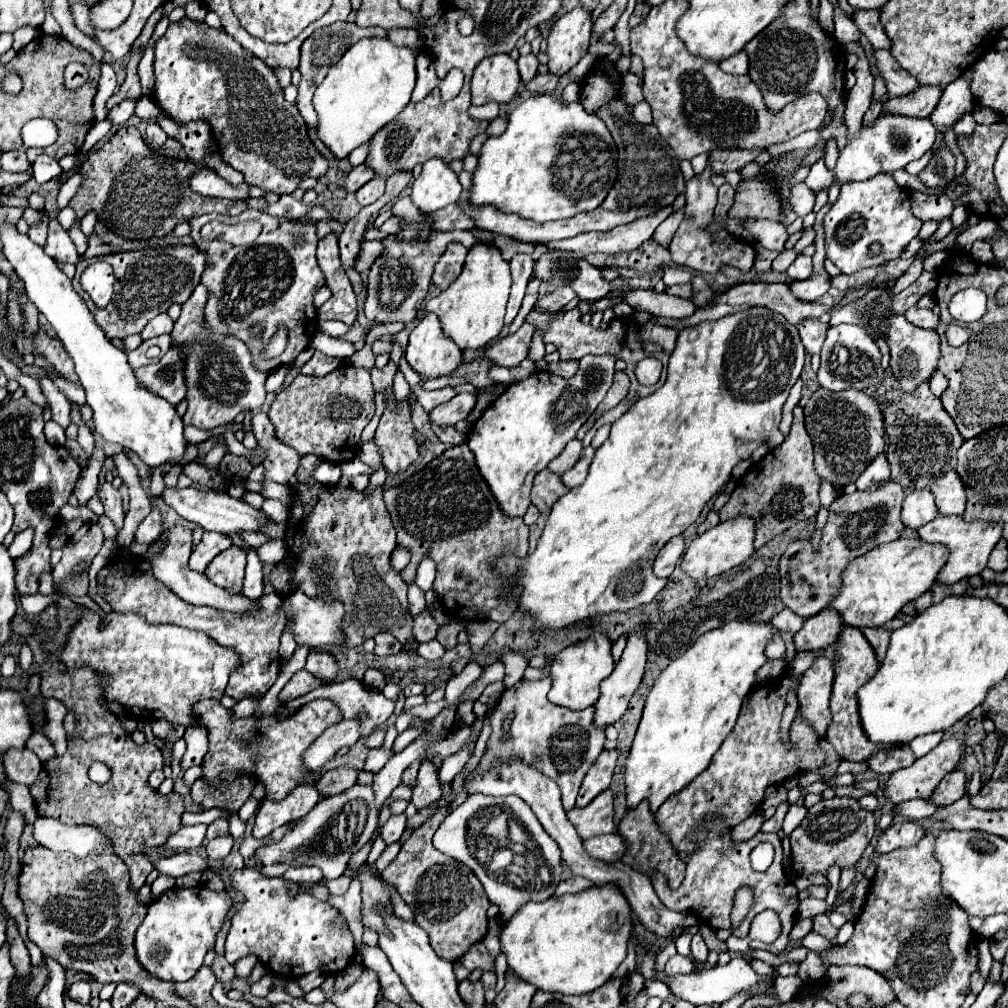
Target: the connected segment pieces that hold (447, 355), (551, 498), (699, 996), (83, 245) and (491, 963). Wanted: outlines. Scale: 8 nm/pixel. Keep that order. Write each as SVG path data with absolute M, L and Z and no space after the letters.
M427 314L411 332L405 356L411 368L427 380L447 376L465 362L461 350L443 336L435 314Z
M543 470L535 476L533 490L531 490L531 502L543 512L549 514L551 506L567 492L567 486L563 486L561 476L553 474L549 470Z
M645 952L643 960L637 964L637 968L639 968L639 972L641 972L647 980L651 980L651 978L661 980L663 984L669 986L669 990L671 990L673 996L677 996L677 998L681 998L681 1000L687 1000L687 1002L691 1002L693 1006L701 1006L701 1004L709 1004L709 1006L713 1006L713 1004L723 1004L723 1002L731 1000L731 998L737 996L737 994L747 994L747 998L773 996L773 980L767 978L767 976L755 974L753 968L749 966L749 962L743 960L743 958L733 958L733 960L731 960L729 964L725 964L725 966L717 964L715 968L709 968L709 970L703 970L703 972L695 970L695 972L685 974L685 976L667 978L665 972L657 972L657 970L655 970L655 954L653 954L653 952Z
M75 226L75 228L69 232L69 236L71 236L73 244L77 246L77 254L79 254L79 256L83 256L83 254L85 254L85 250L87 250L87 236L79 230L79 226Z
M483 942L473 944L459 960L459 964L463 964L469 970L481 970L481 972L495 972L495 958L487 952Z

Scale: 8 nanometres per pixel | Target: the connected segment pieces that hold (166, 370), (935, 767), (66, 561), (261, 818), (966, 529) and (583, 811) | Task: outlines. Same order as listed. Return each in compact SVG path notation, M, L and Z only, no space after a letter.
M169 350L157 364L137 368L135 376L141 386L165 398L171 406L177 406L185 398L183 360L177 350Z
M951 738L939 742L929 754L917 758L913 766L897 770L891 774L889 784L885 788L885 796L889 802L903 802L913 798L927 800L933 796L933 788L955 770L961 758L961 742Z
M83 524L73 536L69 536L67 544L63 546L63 558L53 568L53 578L63 580L77 562L93 560L93 556L97 556L97 552L101 550L101 544L103 544L101 528L97 524Z
M307 784L297 786L289 796L285 796L279 802L263 800L255 816L253 836L259 836L259 838L269 836L275 828L305 816L317 802L319 802L317 790Z
M937 516L929 524L921 526L917 530L917 534L923 542L939 542L949 548L947 564L939 570L935 582L951 586L963 578L981 574L981 570L987 566L987 558L989 558L991 550L995 548L995 544L1001 538L1001 524L987 524L981 520L979 522L965 522L961 516Z
M611 790L601 792L585 808L573 806L571 810L567 810L567 818L575 826L577 834L583 840L587 840L591 836L615 832L617 828L613 822L613 794L611 794Z

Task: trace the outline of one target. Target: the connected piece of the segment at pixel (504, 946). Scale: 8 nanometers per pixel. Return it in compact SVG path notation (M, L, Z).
M597 886L587 892L579 894L565 894L565 896L553 896L545 902L527 902L523 904L515 916L503 926L499 942L501 952L507 956L509 968L513 972L533 984L537 990L543 992L561 992L561 994L589 994L601 984L605 984L617 966L627 956L627 942L631 934L631 908L625 900L625 896L613 888L613 886Z

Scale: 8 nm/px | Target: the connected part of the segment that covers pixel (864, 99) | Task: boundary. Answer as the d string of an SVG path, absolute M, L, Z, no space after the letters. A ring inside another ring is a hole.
M847 42L845 50L849 54L857 56L857 64L853 68L857 84L853 86L853 90L847 96L847 110L845 110L845 124L849 128L849 138L851 134L857 132L857 128L861 128L861 120L863 114L869 110L871 106L871 96L873 96L873 74L869 70L869 60L865 56L865 50L859 42Z

